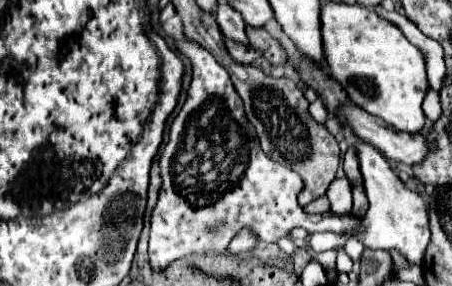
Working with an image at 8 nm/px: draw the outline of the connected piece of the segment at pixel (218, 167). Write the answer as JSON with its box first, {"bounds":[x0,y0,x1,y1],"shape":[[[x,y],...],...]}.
{"bounds":[149,40,355,270],"shape":[[[177,40],[177,50],[189,58],[193,68],[191,88],[187,92],[187,100],[177,112],[175,120],[169,126],[169,140],[161,150],[159,172],[163,186],[159,190],[159,200],[155,210],[151,212],[151,234],[149,234],[149,258],[155,270],[163,270],[169,262],[189,256],[189,254],[223,254],[231,238],[243,228],[249,226],[259,240],[263,242],[279,242],[289,236],[293,228],[305,228],[309,234],[313,232],[339,232],[355,226],[355,216],[339,216],[329,211],[323,214],[307,214],[297,204],[297,194],[303,188],[301,178],[287,166],[273,162],[261,150],[259,140],[255,136],[255,128],[245,118],[243,100],[239,98],[227,70],[219,66],[215,58],[211,58],[209,50],[191,40]]]}

